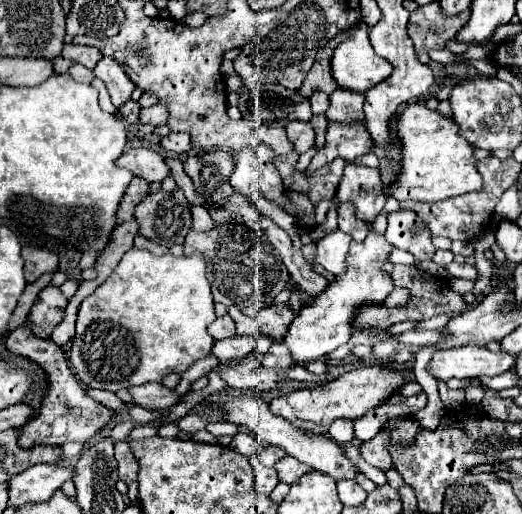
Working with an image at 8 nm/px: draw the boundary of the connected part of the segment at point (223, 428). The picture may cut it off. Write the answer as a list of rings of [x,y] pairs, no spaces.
[[[211,422],[211,424],[205,426],[205,430],[211,432],[213,436],[221,436],[221,434],[231,434],[233,436],[235,430],[237,430],[237,426],[227,424],[227,422]]]

